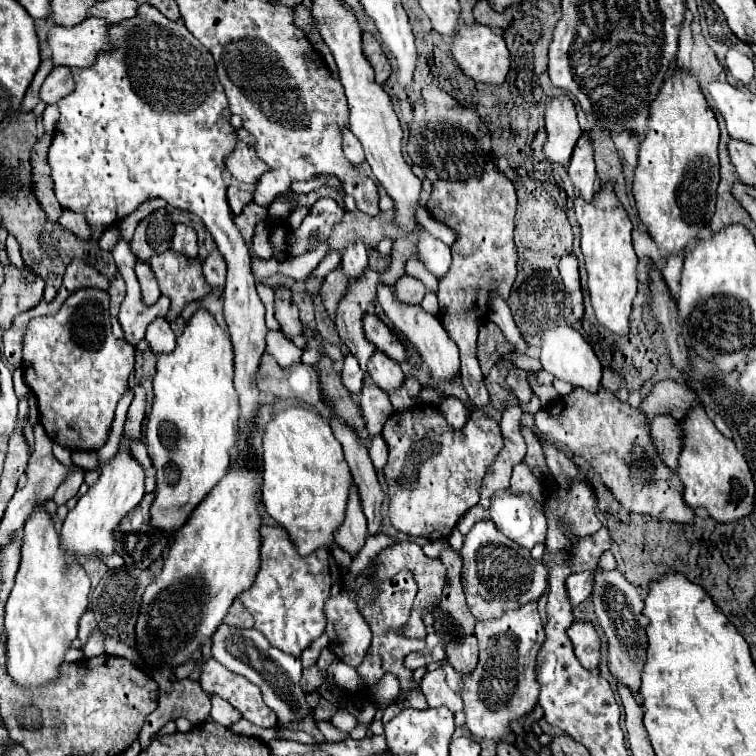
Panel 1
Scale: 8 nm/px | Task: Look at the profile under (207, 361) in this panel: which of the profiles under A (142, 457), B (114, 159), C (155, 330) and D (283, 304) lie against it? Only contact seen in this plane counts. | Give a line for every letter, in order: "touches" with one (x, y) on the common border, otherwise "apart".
A: touches (148, 455)
B: touches (236, 391)
C: touches (169, 351)
D: apart

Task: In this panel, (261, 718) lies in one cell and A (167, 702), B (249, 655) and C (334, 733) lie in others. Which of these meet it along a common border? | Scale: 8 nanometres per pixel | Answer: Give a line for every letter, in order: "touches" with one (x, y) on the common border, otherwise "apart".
A: touches (203, 688)
B: touches (252, 682)
C: apart

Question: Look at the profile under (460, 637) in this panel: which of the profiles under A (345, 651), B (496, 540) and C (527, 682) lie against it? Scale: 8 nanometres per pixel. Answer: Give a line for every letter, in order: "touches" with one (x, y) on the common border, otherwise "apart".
A: apart
B: touches (463, 588)
C: touches (477, 651)

